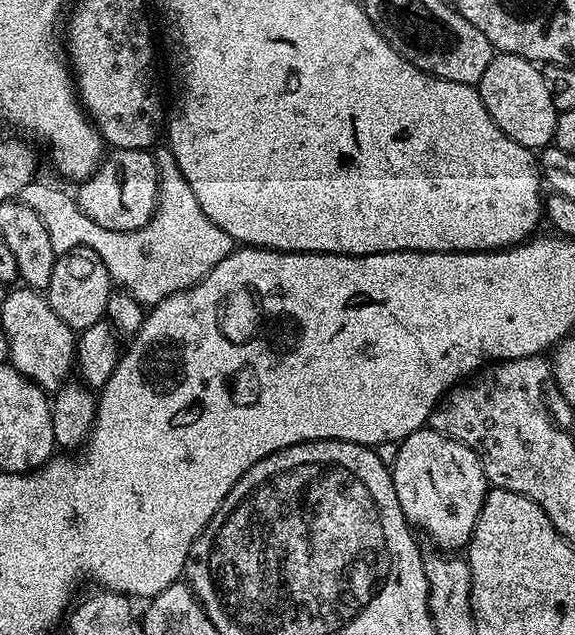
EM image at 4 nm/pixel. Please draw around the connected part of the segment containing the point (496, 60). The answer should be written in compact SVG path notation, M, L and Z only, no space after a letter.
M494 53L487 72L483 72L479 83L481 99L495 124L511 140L523 144L534 152L550 145L555 136L559 111L551 104L551 95L547 93L547 83L541 75L541 66L528 62L514 54Z

